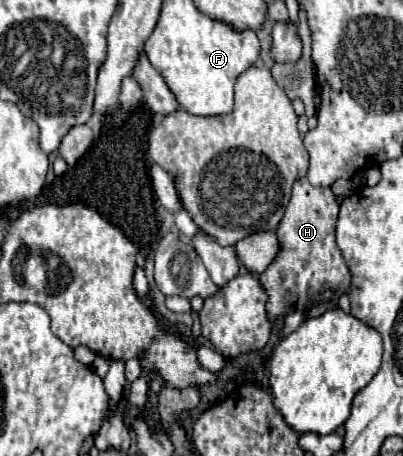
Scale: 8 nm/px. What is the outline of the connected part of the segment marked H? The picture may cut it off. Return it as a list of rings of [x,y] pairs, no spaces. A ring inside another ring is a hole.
[[[300,177],[292,185],[292,197],[286,205],[284,217],[276,229],[276,237],[280,241],[280,251],[274,257],[274,261],[268,265],[268,269],[260,275],[262,289],[266,289],[268,301],[266,301],[266,317],[270,321],[276,321],[292,311],[308,311],[320,303],[338,303],[338,297],[342,293],[350,291],[350,271],[344,263],[344,257],[336,245],[336,219],[338,219],[338,207],[334,193],[330,187],[314,187],[306,177]]]

